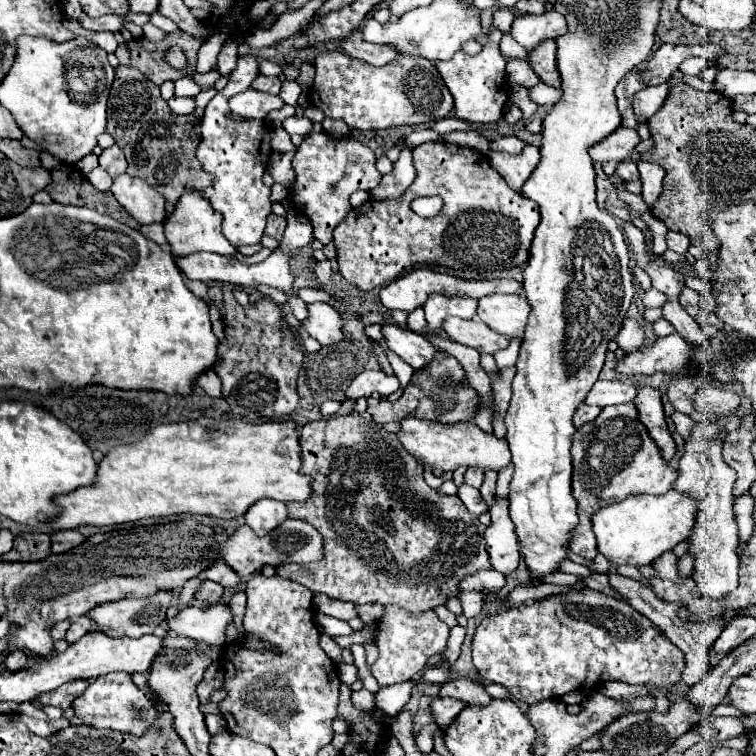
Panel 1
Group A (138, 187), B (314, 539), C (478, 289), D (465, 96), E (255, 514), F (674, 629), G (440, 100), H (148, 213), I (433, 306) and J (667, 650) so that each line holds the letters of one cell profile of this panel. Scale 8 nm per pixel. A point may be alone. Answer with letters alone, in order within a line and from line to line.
A H
B
C
D
E
F
G
I
J

